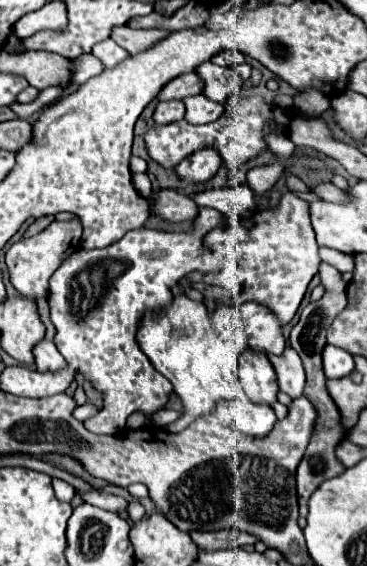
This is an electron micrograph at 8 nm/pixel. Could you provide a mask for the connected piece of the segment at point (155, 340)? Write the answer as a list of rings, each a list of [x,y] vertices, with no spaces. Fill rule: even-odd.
[[[186,295],[174,297],[172,305],[162,315],[146,317],[142,321],[136,339],[146,357],[152,361],[154,369],[172,383],[174,393],[182,399],[184,413],[180,413],[180,417],[168,425],[168,431],[178,433],[186,429],[198,417],[212,413],[216,409],[216,403],[222,399],[234,401],[246,397],[236,375],[236,355],[214,333],[204,303],[196,303]],[[174,327],[186,329],[186,335],[174,339],[172,337]]]

